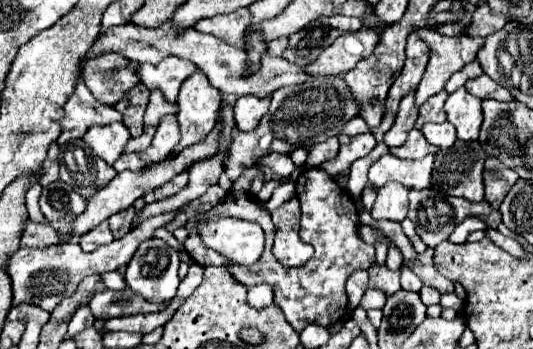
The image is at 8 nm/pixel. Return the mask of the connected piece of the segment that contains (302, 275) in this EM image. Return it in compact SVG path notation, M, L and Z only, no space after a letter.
M304 167L300 177L296 179L296 193L298 193L298 201L302 207L300 237L304 243L310 243L314 247L314 255L302 267L290 269L290 267L280 265L274 259L274 255L272 255L274 225L272 225L270 213L260 203L256 203L256 199L250 193L240 193L240 191L228 191L224 201L220 201L210 211L222 213L222 215L234 215L240 219L254 219L262 225L262 229L266 233L266 247L264 247L262 257L254 265L244 267L244 265L228 263L226 257L208 249L202 243L200 235L196 233L196 219L188 219L188 223L186 223L188 239L184 245L186 245L186 251L190 253L190 257L198 265L228 267L232 277L236 277L236 281L240 281L240 283L246 283L246 287L254 287L260 283L272 285L274 303L284 311L286 321L296 331L302 331L310 323L330 327L330 325L338 323L348 311L348 297L346 297L346 289L344 289L348 275L352 275L352 271L356 271L356 269L368 269L374 263L374 245L364 243L358 235L360 221L358 221L358 211L354 207L354 201L350 199L350 193L346 189L342 191L340 185L334 181L334 177L330 177L324 169Z

